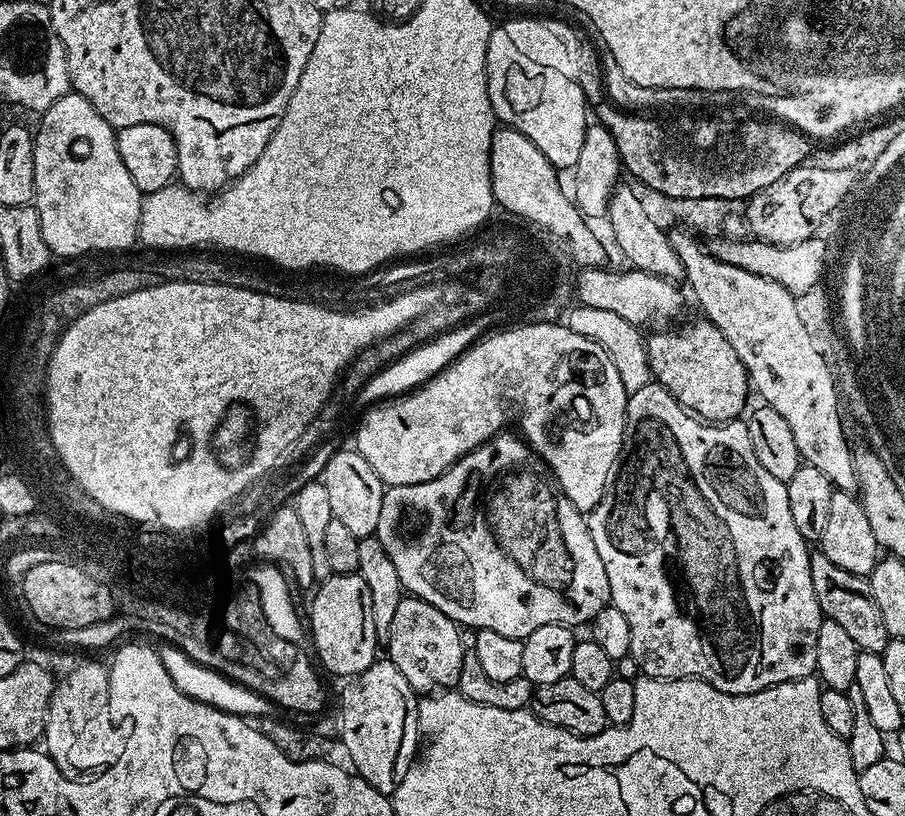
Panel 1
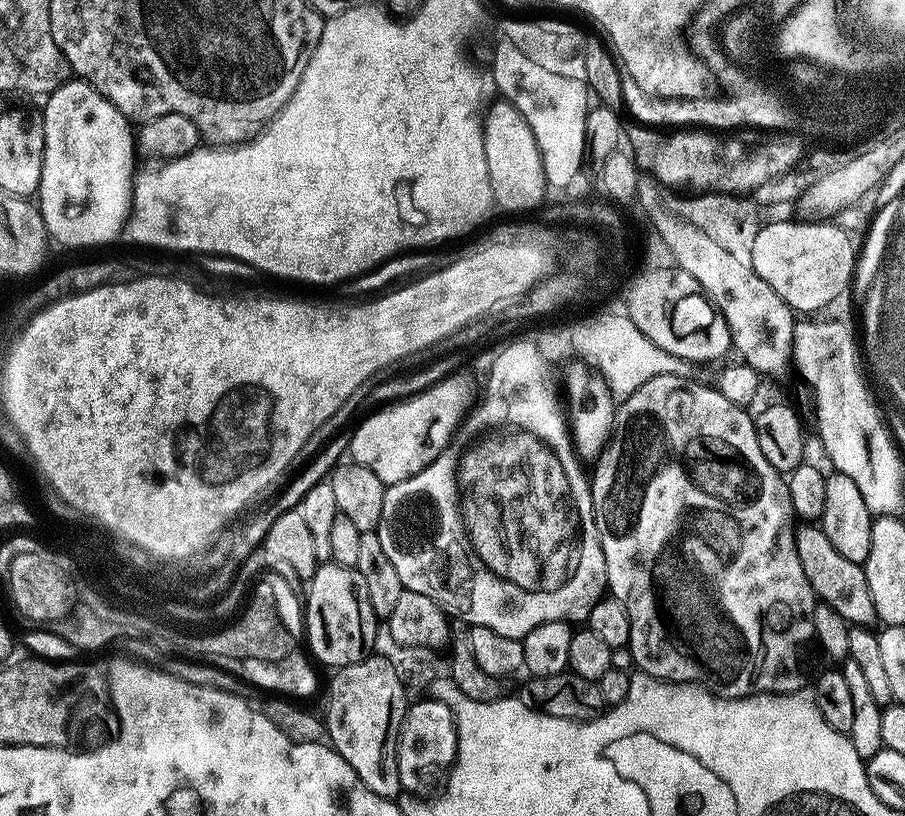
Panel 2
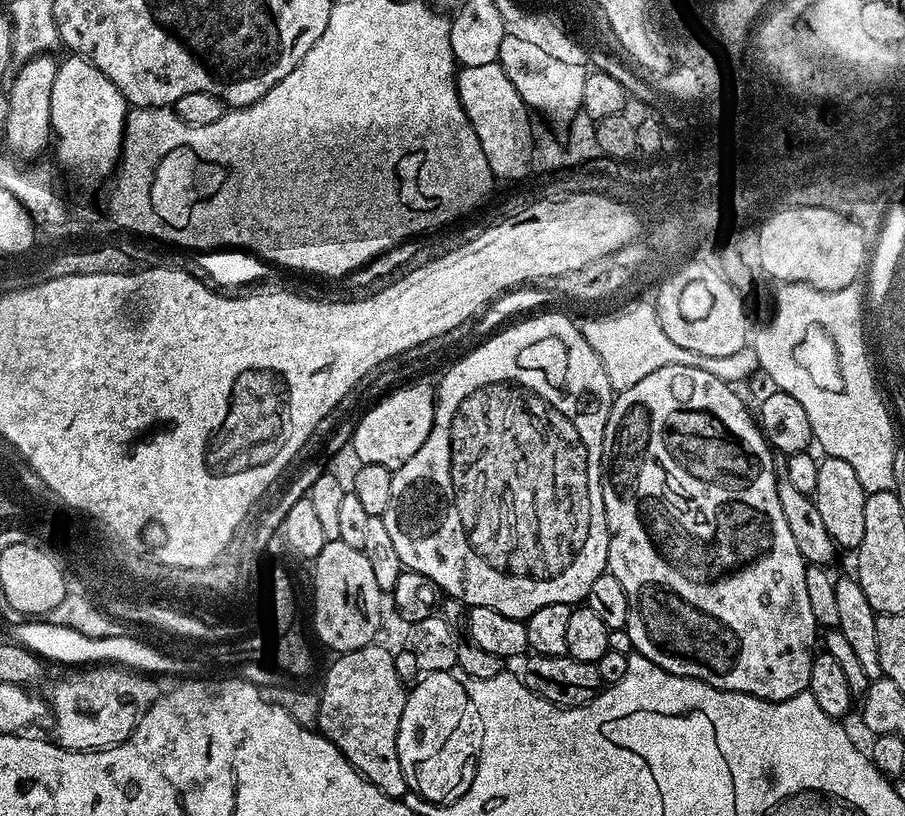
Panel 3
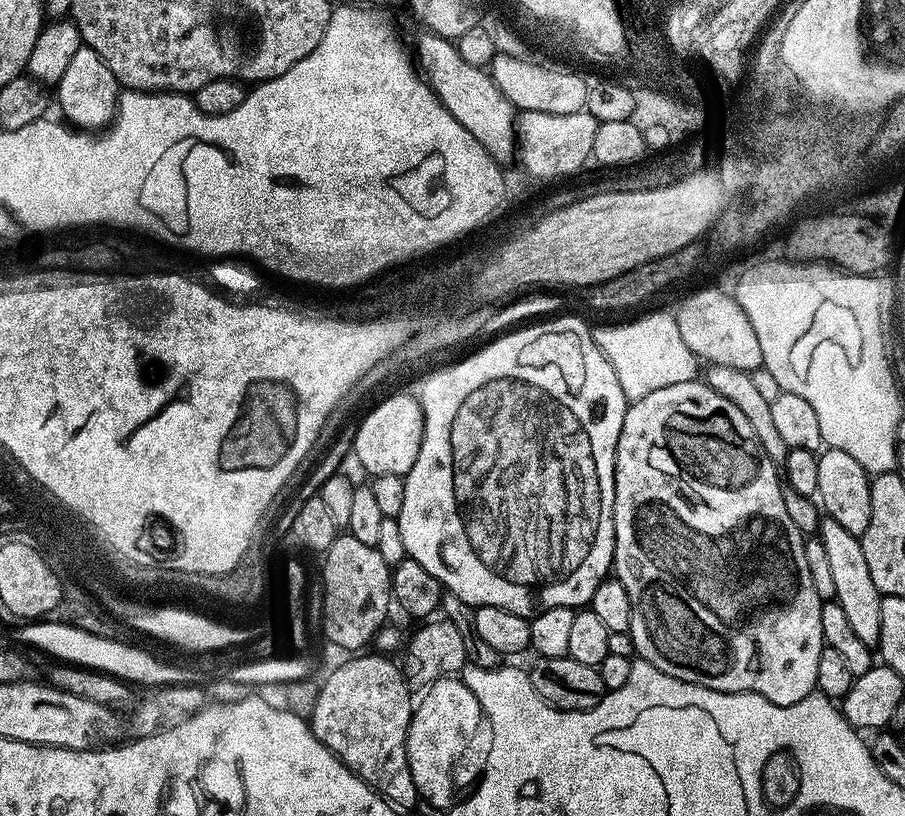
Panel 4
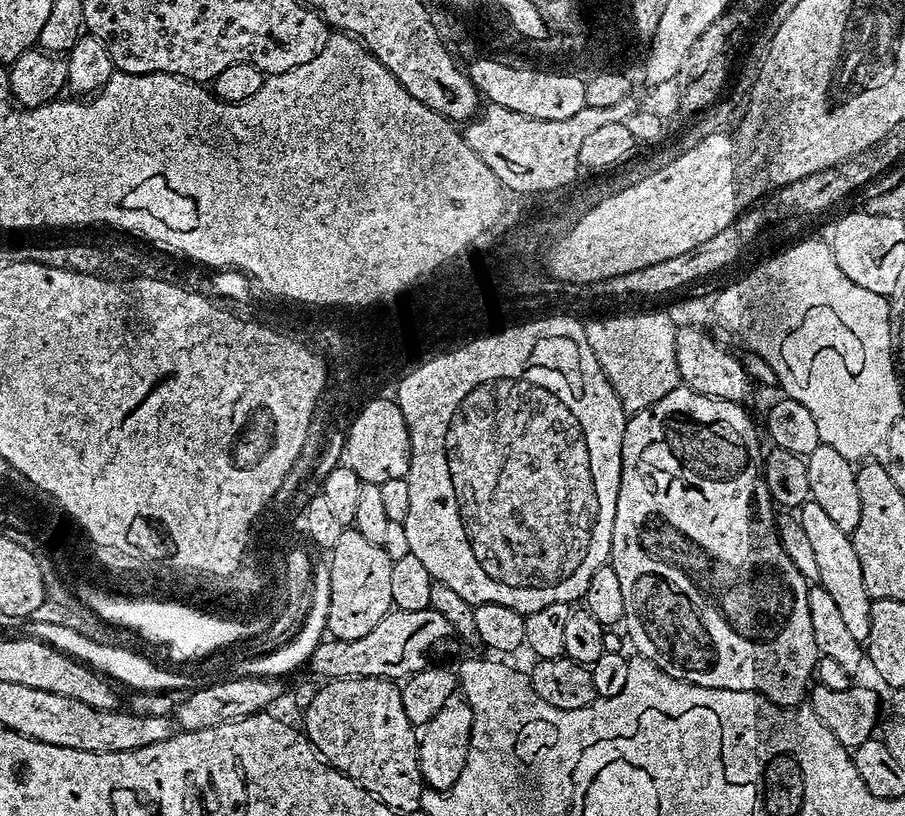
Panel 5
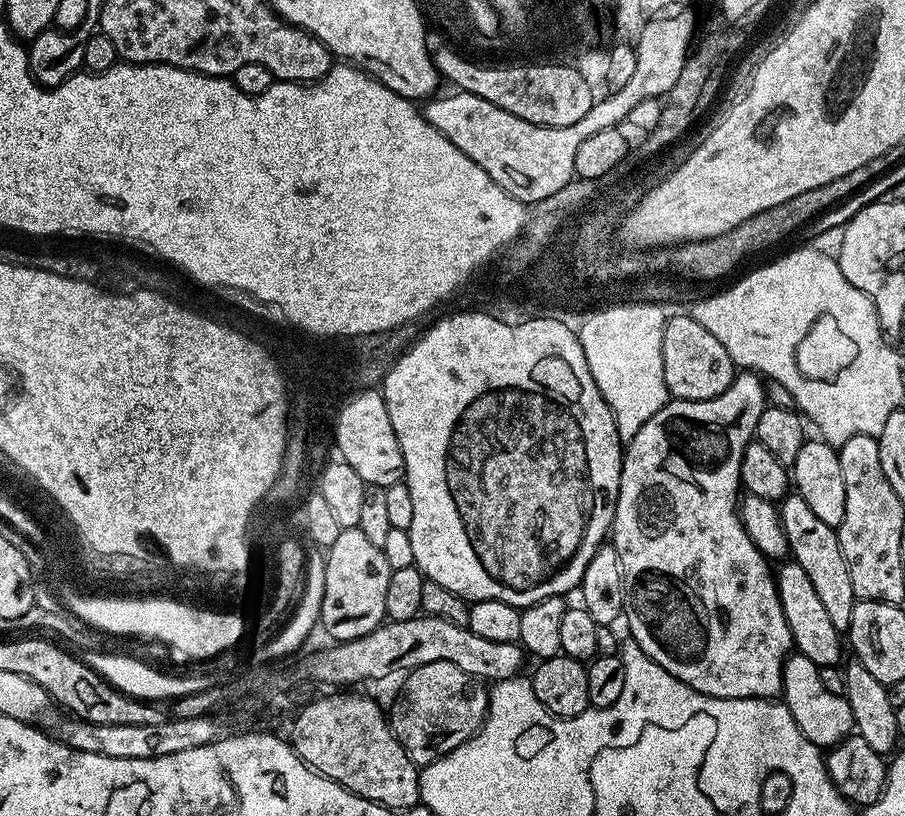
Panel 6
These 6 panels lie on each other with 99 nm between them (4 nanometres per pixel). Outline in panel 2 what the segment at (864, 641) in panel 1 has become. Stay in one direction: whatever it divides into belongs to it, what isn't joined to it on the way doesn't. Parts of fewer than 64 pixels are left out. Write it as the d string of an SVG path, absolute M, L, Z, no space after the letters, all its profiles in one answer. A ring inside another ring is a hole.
M804 522L795 529L795 533L798 562L802 562L802 570L817 597L822 598L823 603L834 610L838 610L838 614L842 614L842 618L849 623L858 626L872 626L872 623L877 623L876 607L863 567L850 562L850 558L842 558L842 554L834 548L834 542L826 538L823 527Z

